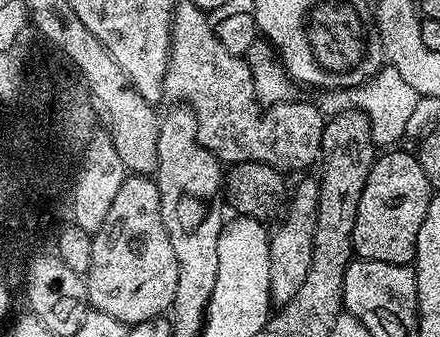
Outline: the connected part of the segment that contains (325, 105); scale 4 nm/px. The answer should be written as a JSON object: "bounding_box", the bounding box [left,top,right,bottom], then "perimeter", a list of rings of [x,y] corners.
{"bounding_box":[315,65,419,147],"perimeter":[[[390,65],[382,66],[380,71],[372,76],[367,82],[363,82],[353,90],[334,88],[333,90],[322,90],[315,99],[315,106],[321,115],[327,119],[338,115],[341,110],[359,110],[369,119],[371,125],[372,139],[376,146],[389,147],[406,134],[407,120],[419,96],[409,85],[403,81],[397,69]]]}

